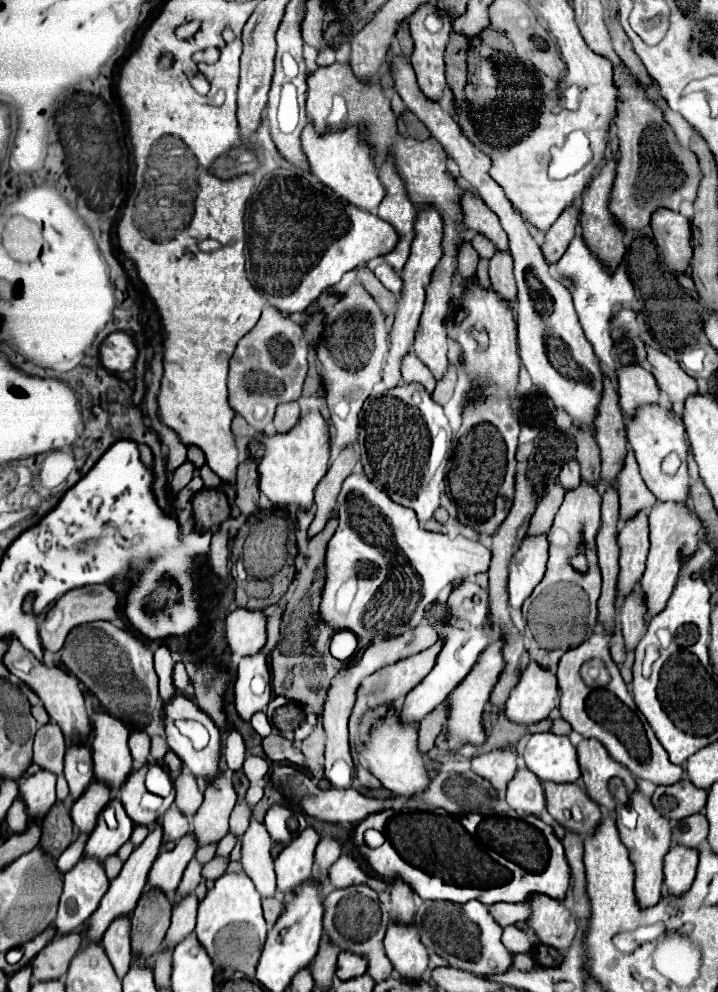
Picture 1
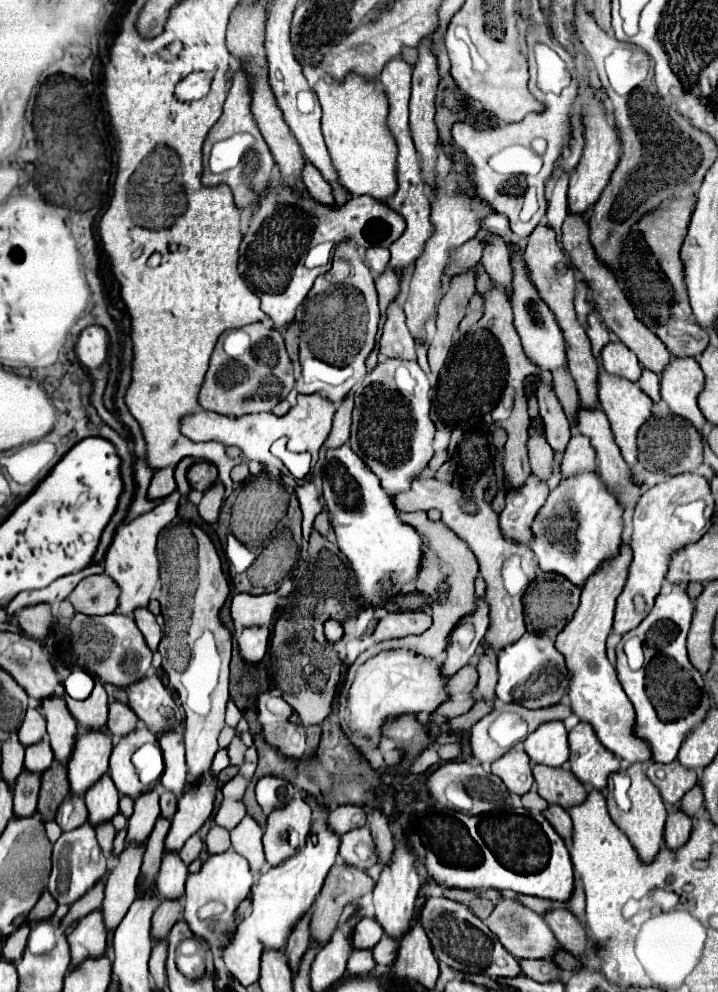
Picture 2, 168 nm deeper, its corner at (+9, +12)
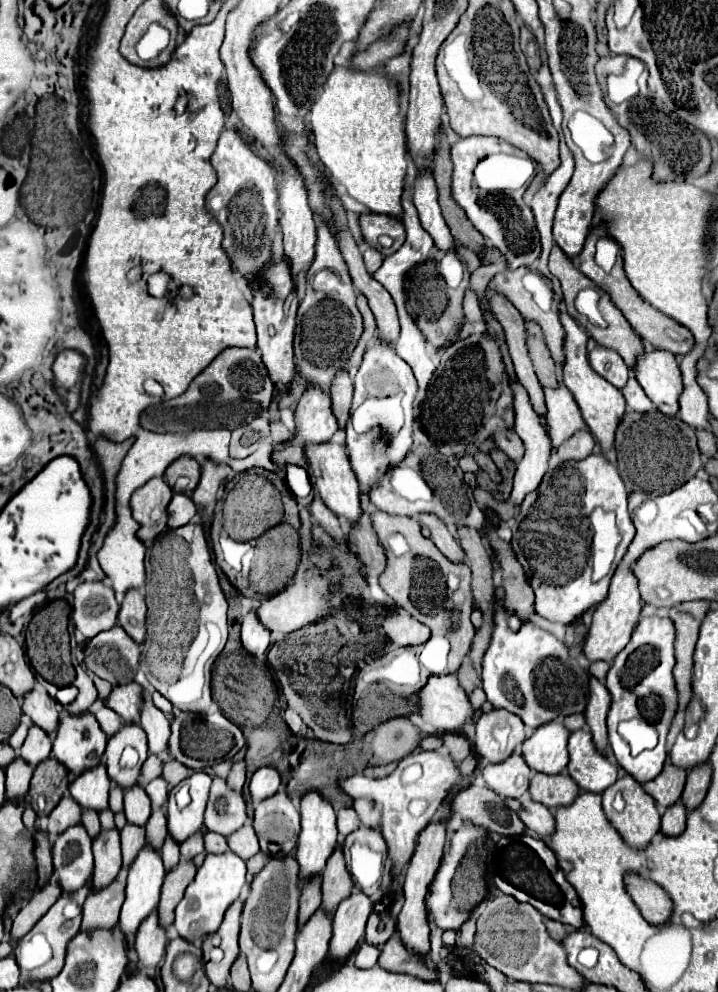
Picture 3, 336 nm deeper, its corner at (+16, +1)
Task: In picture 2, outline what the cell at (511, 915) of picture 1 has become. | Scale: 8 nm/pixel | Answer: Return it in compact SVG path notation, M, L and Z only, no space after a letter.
M517 895L515 897L519 903L523 903L525 907L529 907L531 911L535 913L545 913L549 907L551 907L551 901L545 901L545 899L539 899L539 897L529 897L529 895Z

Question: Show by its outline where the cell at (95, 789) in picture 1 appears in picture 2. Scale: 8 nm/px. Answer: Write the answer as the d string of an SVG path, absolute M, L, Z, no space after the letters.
M81 731L69 759L71 795L85 795L109 769L111 737L107 731Z

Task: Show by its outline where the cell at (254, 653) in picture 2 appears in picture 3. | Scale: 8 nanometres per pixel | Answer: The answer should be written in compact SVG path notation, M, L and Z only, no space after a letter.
M254 608L242 620L242 646L252 656L262 656L270 646L270 630L256 618Z

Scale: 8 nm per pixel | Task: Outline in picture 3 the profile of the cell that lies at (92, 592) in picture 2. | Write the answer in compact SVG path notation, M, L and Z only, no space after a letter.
M82 582L74 590L72 622L84 638L94 638L118 622L118 602L114 590L104 582Z

